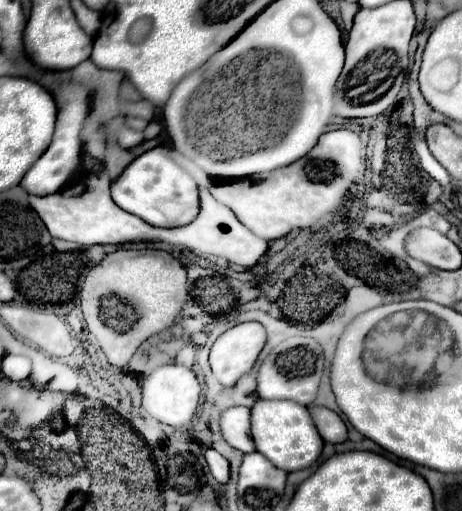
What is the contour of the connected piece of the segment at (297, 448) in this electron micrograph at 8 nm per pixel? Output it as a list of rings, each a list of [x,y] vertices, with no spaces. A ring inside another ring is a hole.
[[[258,399],[252,407],[252,439],[256,445],[256,451],[268,457],[276,467],[284,471],[300,471],[316,463],[316,459],[322,453],[324,441],[320,439],[312,417],[308,415],[308,409],[296,401],[288,399]]]

